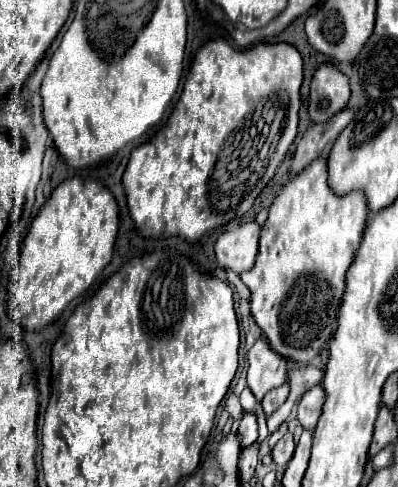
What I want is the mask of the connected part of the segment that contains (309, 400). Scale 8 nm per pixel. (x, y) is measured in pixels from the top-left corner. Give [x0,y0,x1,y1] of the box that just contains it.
[297,385,325,429]

